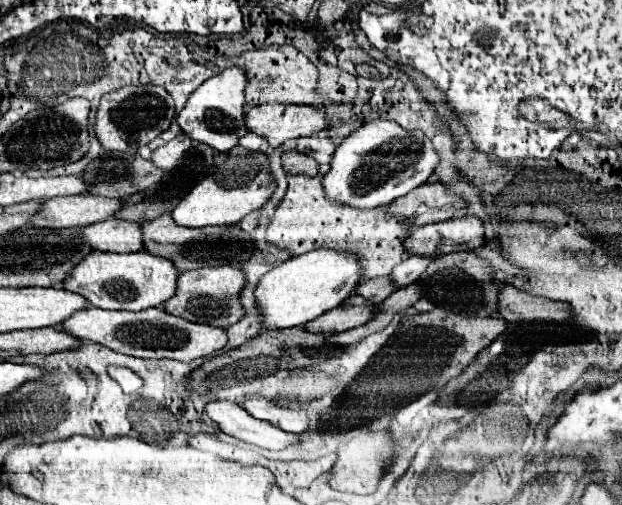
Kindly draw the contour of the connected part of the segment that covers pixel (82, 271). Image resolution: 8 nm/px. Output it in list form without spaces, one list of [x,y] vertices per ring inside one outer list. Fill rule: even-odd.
[[[147,251],[141,253],[91,253],[65,277],[63,289],[83,295],[93,307],[101,309],[125,309],[141,311],[147,307],[159,307],[175,295],[177,269],[171,261],[155,257]]]

